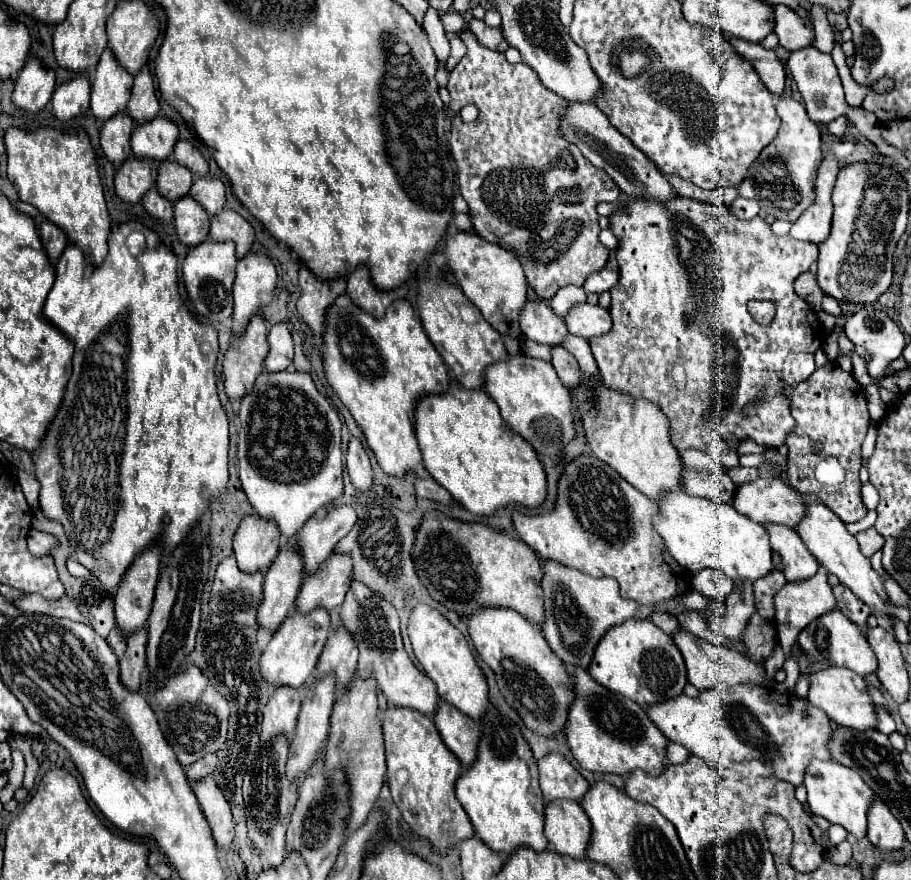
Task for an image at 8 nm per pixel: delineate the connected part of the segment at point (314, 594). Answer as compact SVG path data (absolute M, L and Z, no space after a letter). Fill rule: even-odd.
M334 551L330 559L326 559L318 571L310 573L302 583L302 589L296 599L296 607L306 613L316 607L326 607L328 611L336 609L344 603L344 595L350 589L350 581L354 577L354 565L348 553Z

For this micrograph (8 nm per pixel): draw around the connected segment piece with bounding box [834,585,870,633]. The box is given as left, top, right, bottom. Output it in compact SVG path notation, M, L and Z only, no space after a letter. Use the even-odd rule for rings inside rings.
M836 585L834 587L834 595L836 595L836 599L838 599L838 609L852 621L852 623L856 623L858 627L862 627L862 631L866 633L868 631L868 627L866 627L866 623L868 623L868 615L870 615L870 607L866 607L848 587L844 587L844 585Z

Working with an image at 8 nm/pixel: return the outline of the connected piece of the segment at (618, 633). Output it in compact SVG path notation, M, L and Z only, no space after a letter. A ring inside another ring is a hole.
M628 619L626 623L606 631L602 643L598 643L598 651L594 651L594 663L590 663L588 673L606 689L620 693L642 707L652 707L678 697L688 683L684 659L674 639L652 621L636 619Z

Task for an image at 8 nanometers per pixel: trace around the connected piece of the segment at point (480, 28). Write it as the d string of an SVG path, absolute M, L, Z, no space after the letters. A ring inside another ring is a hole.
M472 19L468 23L468 29L478 37L478 41L494 51L506 51L510 45L508 41L504 39L504 33L502 33L502 27L488 27L484 21L478 21L478 19Z

